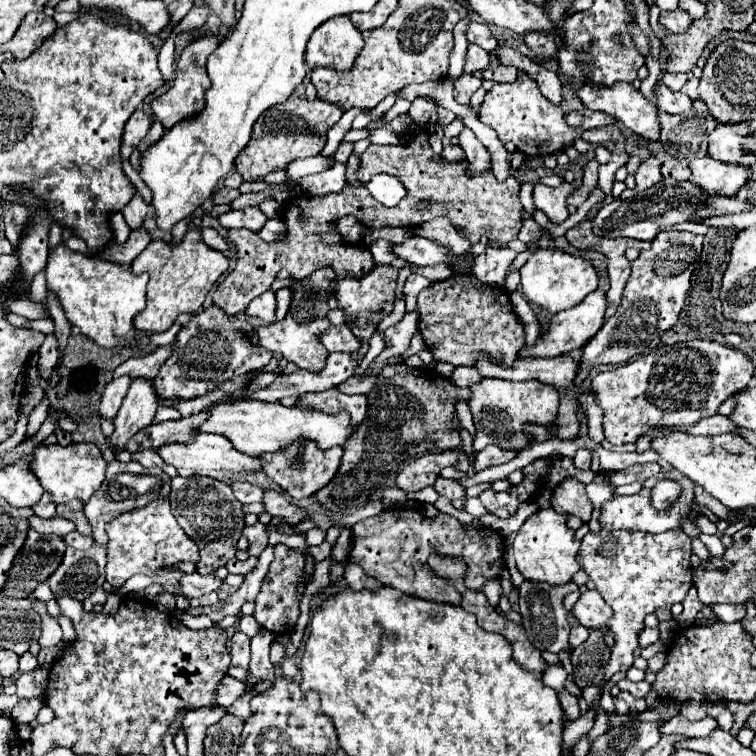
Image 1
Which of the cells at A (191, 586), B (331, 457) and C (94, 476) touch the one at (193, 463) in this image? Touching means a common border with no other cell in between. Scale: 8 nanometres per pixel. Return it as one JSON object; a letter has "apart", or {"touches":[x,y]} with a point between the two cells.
{"A":"apart","B":{"touches":[261,462]},"C":"apart"}

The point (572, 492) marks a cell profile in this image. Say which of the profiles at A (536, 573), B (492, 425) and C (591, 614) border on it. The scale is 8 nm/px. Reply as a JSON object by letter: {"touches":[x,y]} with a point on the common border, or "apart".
{"A":{"touches":[558,511]},"B":"apart","C":"apart"}

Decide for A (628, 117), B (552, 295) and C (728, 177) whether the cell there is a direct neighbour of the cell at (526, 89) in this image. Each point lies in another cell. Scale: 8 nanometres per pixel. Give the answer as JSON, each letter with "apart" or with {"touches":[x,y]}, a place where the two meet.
{"A":{"touches":[594,109]},"B":"apart","C":"apart"}

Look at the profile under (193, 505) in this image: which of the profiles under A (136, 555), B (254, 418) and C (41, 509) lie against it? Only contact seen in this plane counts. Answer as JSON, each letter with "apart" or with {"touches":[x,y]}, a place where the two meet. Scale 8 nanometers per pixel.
{"A":{"touches":[183,530]},"B":"apart","C":"apart"}

